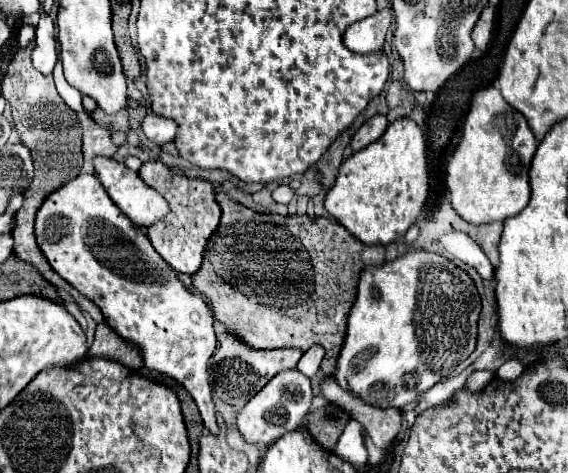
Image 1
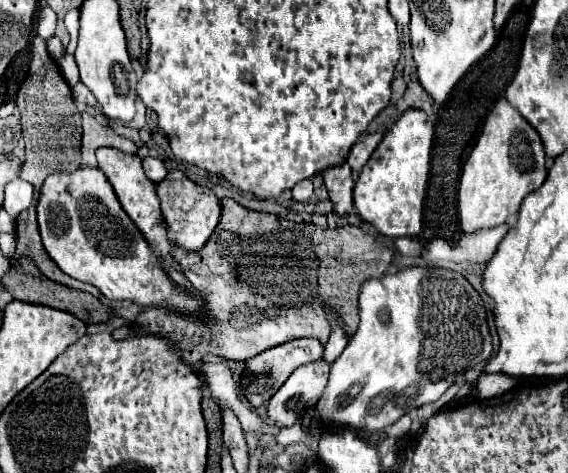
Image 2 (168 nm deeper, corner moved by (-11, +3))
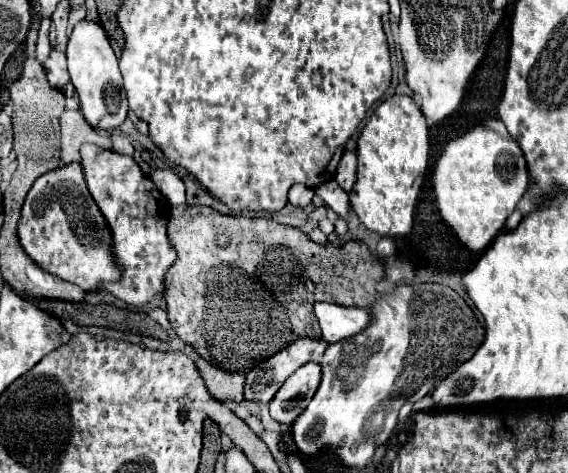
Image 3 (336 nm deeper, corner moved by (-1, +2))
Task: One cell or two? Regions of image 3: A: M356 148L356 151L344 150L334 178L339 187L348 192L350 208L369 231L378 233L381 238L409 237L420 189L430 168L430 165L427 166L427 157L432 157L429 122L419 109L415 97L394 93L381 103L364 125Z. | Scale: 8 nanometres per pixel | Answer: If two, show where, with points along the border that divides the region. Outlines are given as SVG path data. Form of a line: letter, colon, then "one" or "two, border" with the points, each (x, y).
A: two, border (356, 151), (355, 180), (352, 187), (347, 191)

